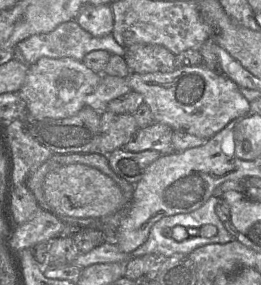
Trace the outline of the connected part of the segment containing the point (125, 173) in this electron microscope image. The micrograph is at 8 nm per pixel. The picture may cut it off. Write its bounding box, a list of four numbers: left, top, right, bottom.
[107,148,160,185]

